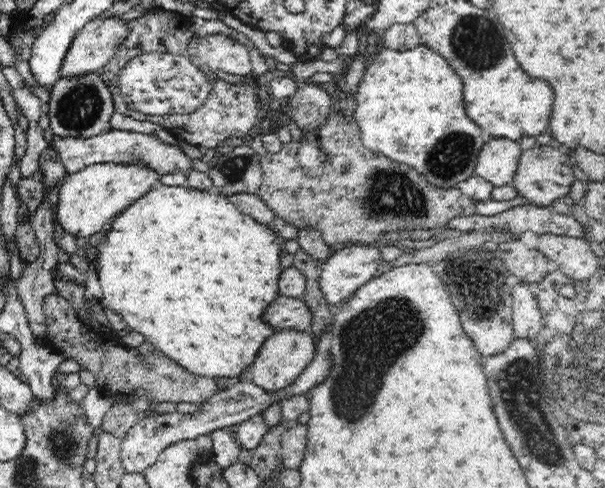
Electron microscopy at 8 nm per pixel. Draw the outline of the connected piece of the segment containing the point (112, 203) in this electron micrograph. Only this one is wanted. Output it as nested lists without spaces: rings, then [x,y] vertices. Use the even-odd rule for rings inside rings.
[[[143,162],[91,164],[80,172],[67,174],[59,188],[57,217],[68,232],[79,237],[90,237],[103,231],[103,227],[124,208],[161,183],[162,173]]]

